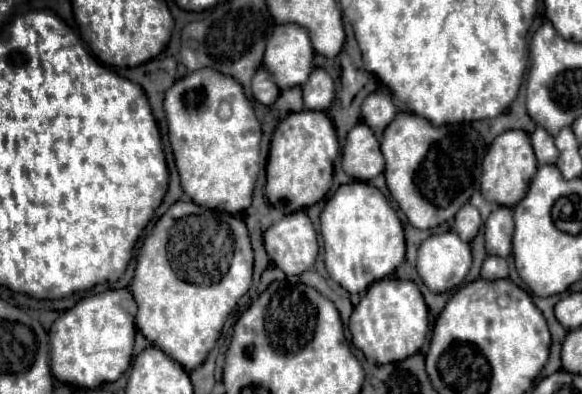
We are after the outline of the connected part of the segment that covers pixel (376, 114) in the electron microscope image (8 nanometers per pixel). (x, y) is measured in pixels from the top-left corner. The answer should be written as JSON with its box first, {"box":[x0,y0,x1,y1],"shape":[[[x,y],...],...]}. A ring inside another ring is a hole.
{"box":[361,92,397,138],"shape":[[[373,92],[365,98],[363,106],[361,106],[361,114],[363,114],[363,122],[375,132],[377,138],[381,138],[383,130],[387,128],[387,124],[393,120],[397,108],[391,100],[389,94],[383,92]]]}

